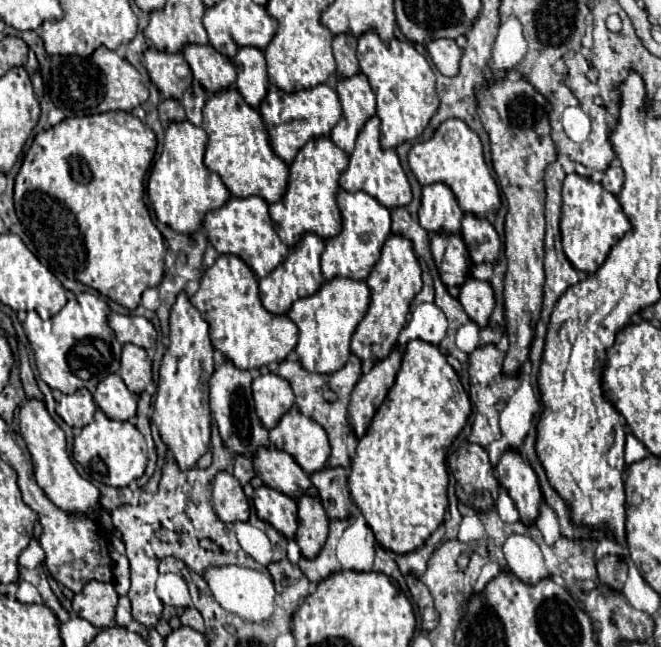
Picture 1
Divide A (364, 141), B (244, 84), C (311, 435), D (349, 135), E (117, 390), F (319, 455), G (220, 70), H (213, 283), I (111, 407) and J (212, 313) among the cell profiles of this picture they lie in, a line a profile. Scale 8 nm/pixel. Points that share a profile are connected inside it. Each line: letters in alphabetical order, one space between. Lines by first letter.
A
B
C F
D
E I
G
H J

